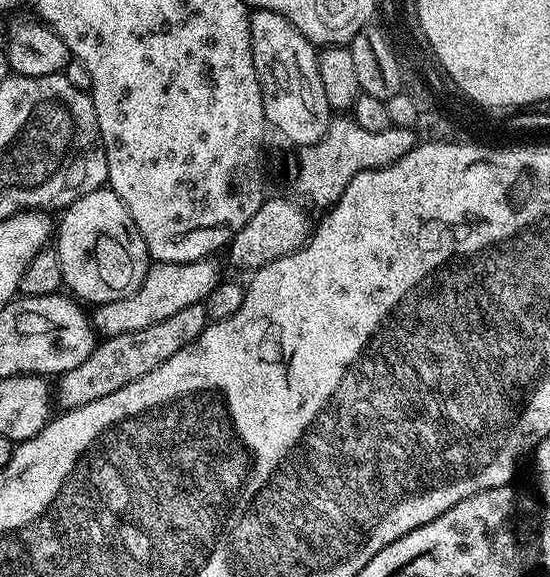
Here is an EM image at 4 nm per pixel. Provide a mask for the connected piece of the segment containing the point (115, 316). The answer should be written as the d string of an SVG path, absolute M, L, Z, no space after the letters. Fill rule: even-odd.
M195 259L192 263L153 262L139 289L118 301L99 304L93 310L96 312L91 312L90 323L104 337L134 333L138 329L146 329L146 325L158 325L158 321L166 321L166 317L178 313L178 309L186 309L186 305L203 303L217 282L216 267L208 259Z

